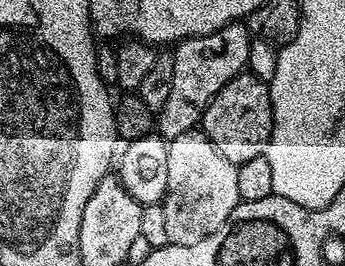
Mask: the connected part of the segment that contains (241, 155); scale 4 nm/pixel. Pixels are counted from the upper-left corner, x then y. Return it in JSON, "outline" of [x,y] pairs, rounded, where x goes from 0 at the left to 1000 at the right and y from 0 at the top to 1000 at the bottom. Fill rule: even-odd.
{"outline":[[[707,263],[675,289],[620,368],[588,421],[583,492],[664,602],[699,620],[722,594],[745,594],[771,575],[791,489],[791,383],[777,305],[745,293],[722,263]]]}

